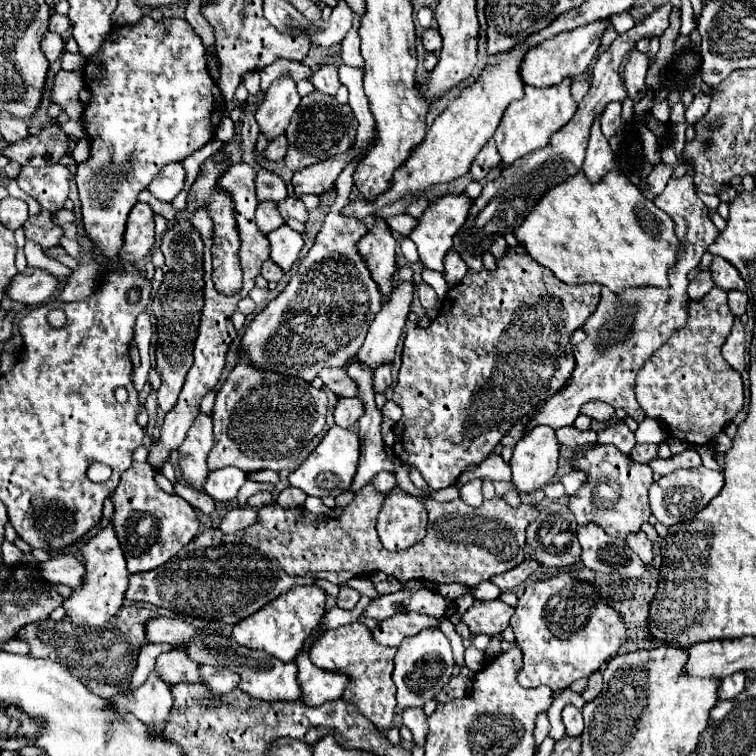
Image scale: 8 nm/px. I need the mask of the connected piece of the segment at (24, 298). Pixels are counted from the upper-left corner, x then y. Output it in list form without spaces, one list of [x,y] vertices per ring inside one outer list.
[[[26,267],[24,273],[18,273],[12,279],[8,297],[26,305],[36,305],[48,301],[58,291],[58,287],[60,281],[52,273],[36,267]]]

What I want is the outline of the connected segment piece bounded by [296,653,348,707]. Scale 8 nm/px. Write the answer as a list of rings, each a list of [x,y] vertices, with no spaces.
[[[308,653],[300,655],[298,661],[298,683],[300,683],[300,691],[304,691],[304,703],[310,707],[318,707],[326,701],[336,701],[342,697],[342,691],[348,683],[348,679],[340,673],[334,671],[324,671],[324,669],[316,669],[310,659]]]

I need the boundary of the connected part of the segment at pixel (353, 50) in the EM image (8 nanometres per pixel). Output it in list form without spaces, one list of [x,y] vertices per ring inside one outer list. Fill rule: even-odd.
[[[354,13],[354,27],[348,31],[348,35],[342,41],[342,59],[346,65],[354,65],[354,67],[364,67],[364,59],[360,55],[360,35],[358,35],[358,25],[360,19]]]

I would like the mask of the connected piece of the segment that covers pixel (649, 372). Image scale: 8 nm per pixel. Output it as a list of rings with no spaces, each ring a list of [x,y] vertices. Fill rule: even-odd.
[[[712,287],[698,303],[690,301],[686,327],[674,333],[636,377],[634,391],[640,407],[648,417],[662,419],[674,439],[690,445],[706,445],[744,407],[740,373],[736,373],[720,353],[722,343],[730,335],[732,321],[726,291]]]

